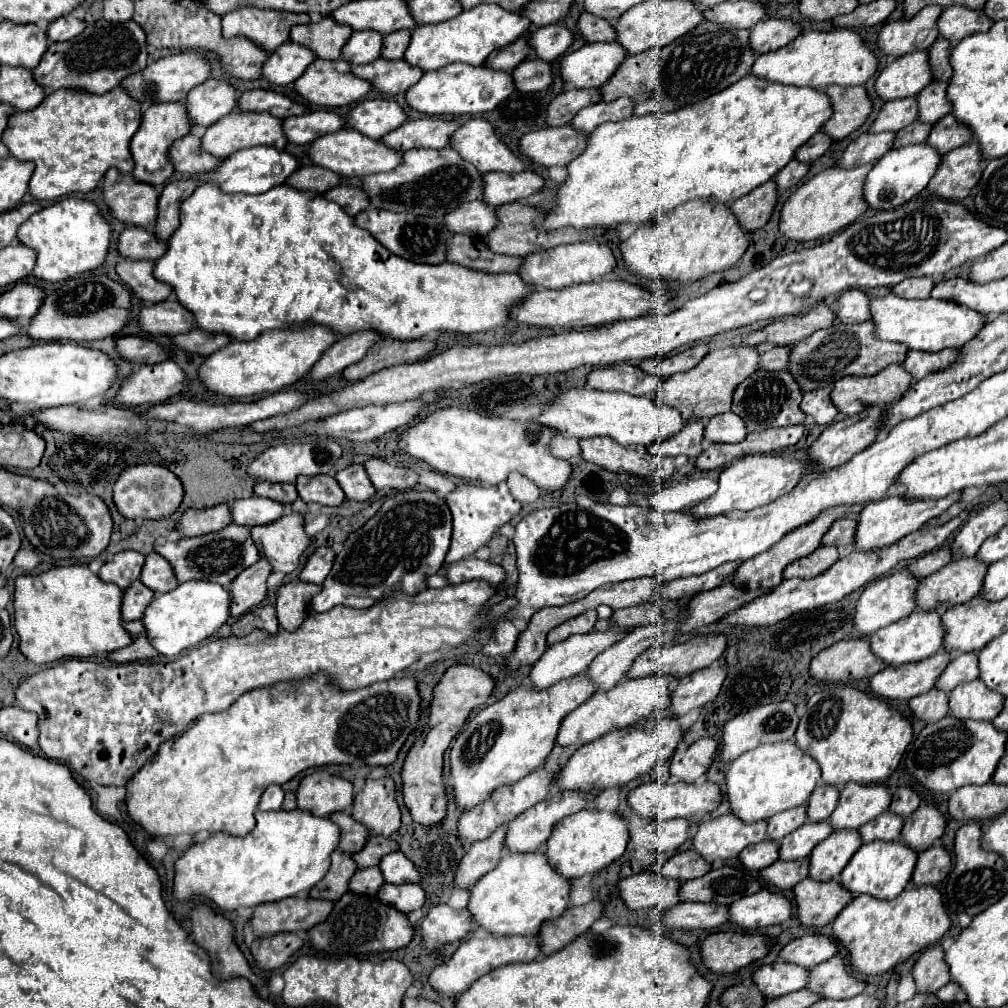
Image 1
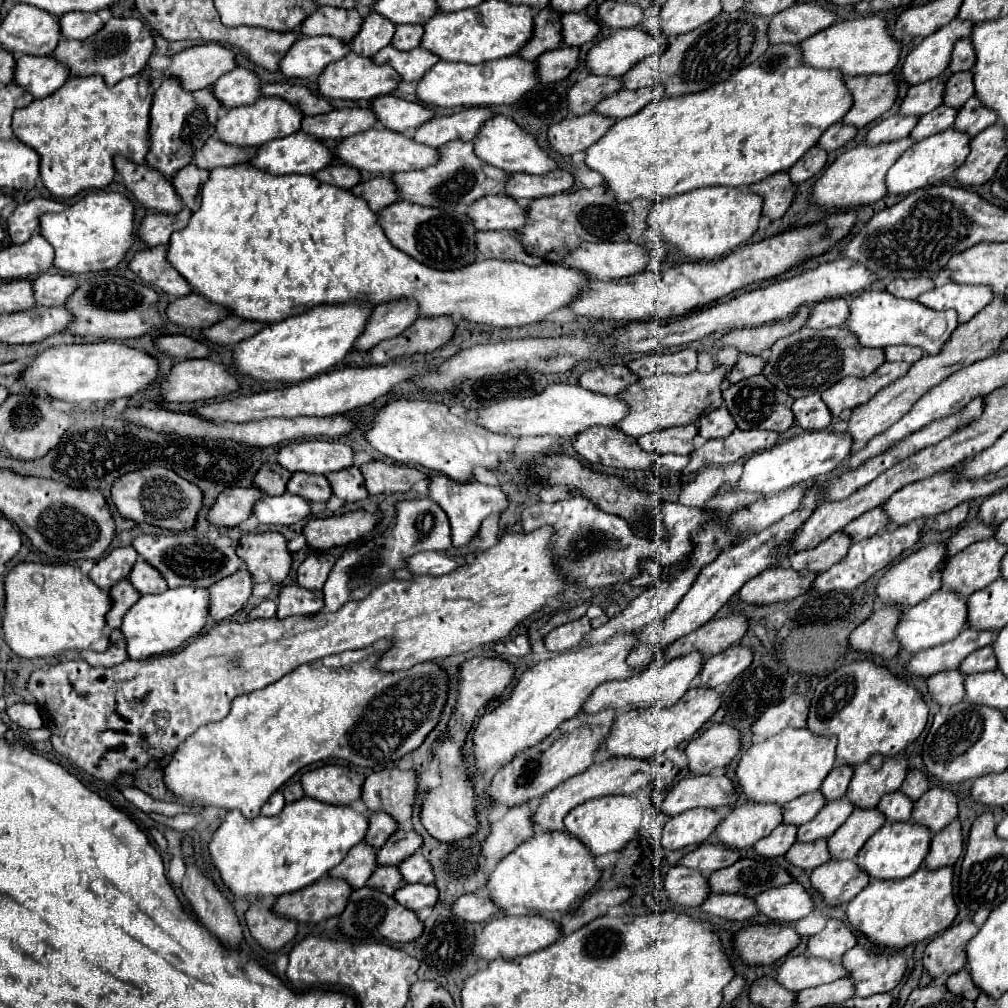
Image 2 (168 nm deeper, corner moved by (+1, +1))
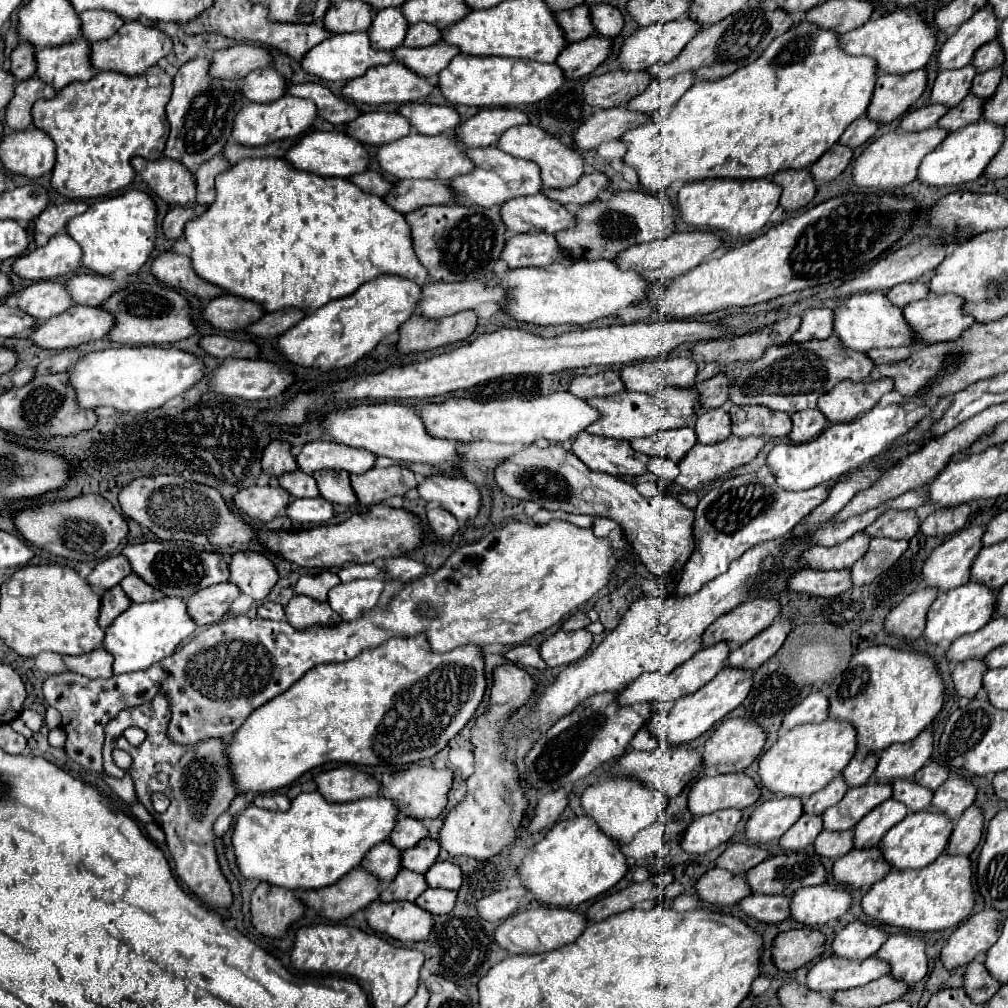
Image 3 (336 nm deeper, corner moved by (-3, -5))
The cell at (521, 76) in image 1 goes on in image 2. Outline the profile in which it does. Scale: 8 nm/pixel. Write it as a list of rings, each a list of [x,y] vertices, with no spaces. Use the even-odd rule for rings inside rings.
[[[557,47],[537,59],[541,83],[555,83],[565,79],[579,63],[579,47]]]

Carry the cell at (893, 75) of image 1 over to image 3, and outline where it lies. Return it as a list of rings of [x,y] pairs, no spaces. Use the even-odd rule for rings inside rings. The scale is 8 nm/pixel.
[[[991,7],[979,9],[971,19],[967,19],[955,35],[951,35],[937,53],[937,69],[953,71],[961,69],[971,61],[971,55],[987,41],[997,35],[997,19]]]

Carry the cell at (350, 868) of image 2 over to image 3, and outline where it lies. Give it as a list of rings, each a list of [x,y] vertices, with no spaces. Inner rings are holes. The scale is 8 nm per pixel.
[[[383,841],[379,845],[375,845],[365,859],[361,861],[361,869],[369,871],[371,875],[375,875],[379,881],[389,883],[397,873],[399,873],[399,859],[401,859],[401,851],[391,847],[391,843]]]

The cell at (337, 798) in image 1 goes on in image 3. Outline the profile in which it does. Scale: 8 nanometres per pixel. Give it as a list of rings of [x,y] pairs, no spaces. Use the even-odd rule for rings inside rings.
[[[351,765],[323,771],[315,777],[315,783],[317,791],[331,803],[347,803],[379,795],[379,783]]]

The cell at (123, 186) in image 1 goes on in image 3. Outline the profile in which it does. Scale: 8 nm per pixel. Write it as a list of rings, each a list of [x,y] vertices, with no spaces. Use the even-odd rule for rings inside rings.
[[[133,157],[131,165],[147,183],[147,187],[167,205],[195,205],[195,179],[181,163],[165,157],[157,161]]]

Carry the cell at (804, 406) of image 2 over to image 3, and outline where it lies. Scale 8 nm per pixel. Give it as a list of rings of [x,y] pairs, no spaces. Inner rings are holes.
[[[807,409],[807,411],[797,411],[791,415],[793,419],[793,431],[789,437],[797,443],[805,443],[819,435],[827,427],[827,417],[819,409]]]

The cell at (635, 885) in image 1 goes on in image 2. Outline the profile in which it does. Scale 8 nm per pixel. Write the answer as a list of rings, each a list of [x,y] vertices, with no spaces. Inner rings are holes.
[[[681,865],[667,873],[663,889],[667,891],[669,901],[679,907],[699,907],[711,895],[707,877],[701,871]]]

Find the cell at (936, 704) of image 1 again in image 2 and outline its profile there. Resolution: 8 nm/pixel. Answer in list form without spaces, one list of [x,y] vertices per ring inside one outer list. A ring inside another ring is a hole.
[[[959,669],[943,671],[927,679],[927,687],[939,705],[955,705],[963,699],[963,673]]]

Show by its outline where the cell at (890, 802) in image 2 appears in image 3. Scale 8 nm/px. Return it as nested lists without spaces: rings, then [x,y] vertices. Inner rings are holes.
[[[911,779],[903,783],[893,783],[893,799],[903,803],[911,813],[925,811],[931,803],[931,797],[933,797],[931,791],[915,785]]]

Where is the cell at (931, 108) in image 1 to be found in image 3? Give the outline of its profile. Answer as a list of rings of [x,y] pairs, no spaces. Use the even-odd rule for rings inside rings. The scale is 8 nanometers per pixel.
[[[991,69],[987,73],[977,73],[973,83],[971,83],[971,93],[981,97],[981,99],[987,99],[995,93],[995,89],[999,85],[999,79],[1001,79],[999,69]]]

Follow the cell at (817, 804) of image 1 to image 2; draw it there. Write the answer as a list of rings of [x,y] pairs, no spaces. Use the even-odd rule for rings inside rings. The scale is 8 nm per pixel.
[[[839,765],[839,767],[831,769],[831,773],[825,777],[825,781],[821,785],[821,791],[827,801],[835,801],[845,795],[847,785],[851,781],[851,773],[853,773],[853,769],[847,769],[847,765]]]

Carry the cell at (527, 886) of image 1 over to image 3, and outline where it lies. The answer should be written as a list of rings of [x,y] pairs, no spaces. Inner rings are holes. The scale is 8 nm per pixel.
[[[585,815],[555,823],[545,837],[529,849],[527,857],[517,869],[521,885],[539,905],[567,909],[575,909],[579,903],[609,891],[617,881],[623,879],[625,873],[627,863],[621,847],[603,837],[599,827],[595,827],[595,821],[585,819]]]

